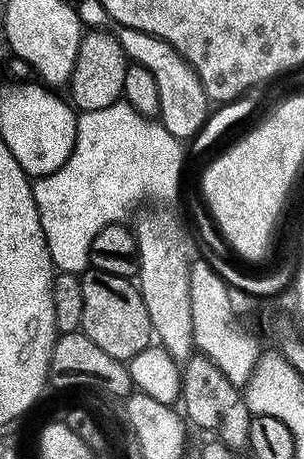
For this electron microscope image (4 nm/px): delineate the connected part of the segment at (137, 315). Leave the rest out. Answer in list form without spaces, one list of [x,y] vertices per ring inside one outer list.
[[[94,268],[88,269],[81,277],[81,292],[85,299],[85,308],[81,311],[81,333],[93,340],[96,351],[106,352],[124,364],[130,363],[137,352],[145,352],[145,348],[153,342],[149,314],[140,287],[135,284],[132,279]]]

